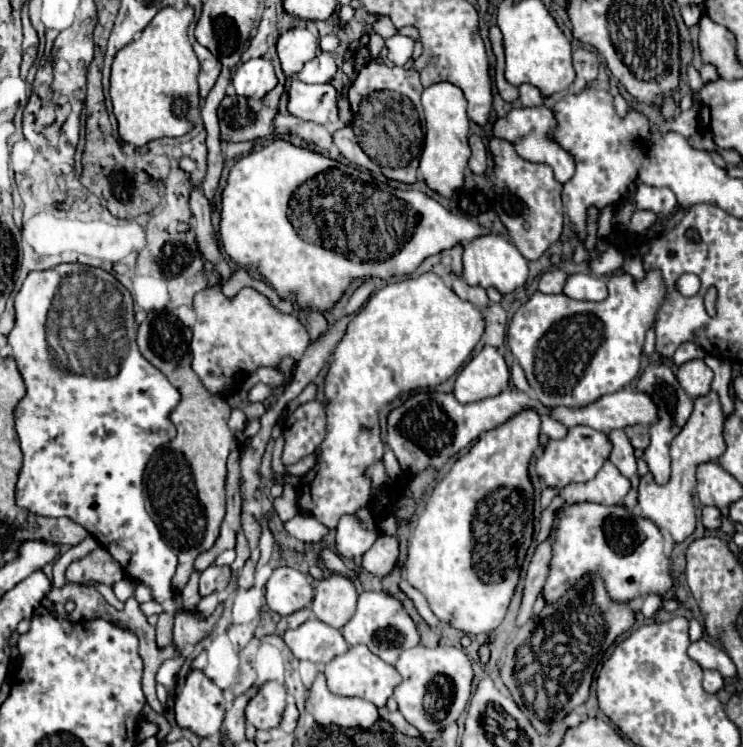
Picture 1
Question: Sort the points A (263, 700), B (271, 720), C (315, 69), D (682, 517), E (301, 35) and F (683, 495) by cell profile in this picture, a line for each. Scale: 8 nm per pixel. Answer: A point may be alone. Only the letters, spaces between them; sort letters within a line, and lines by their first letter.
A B
C
D F
E

